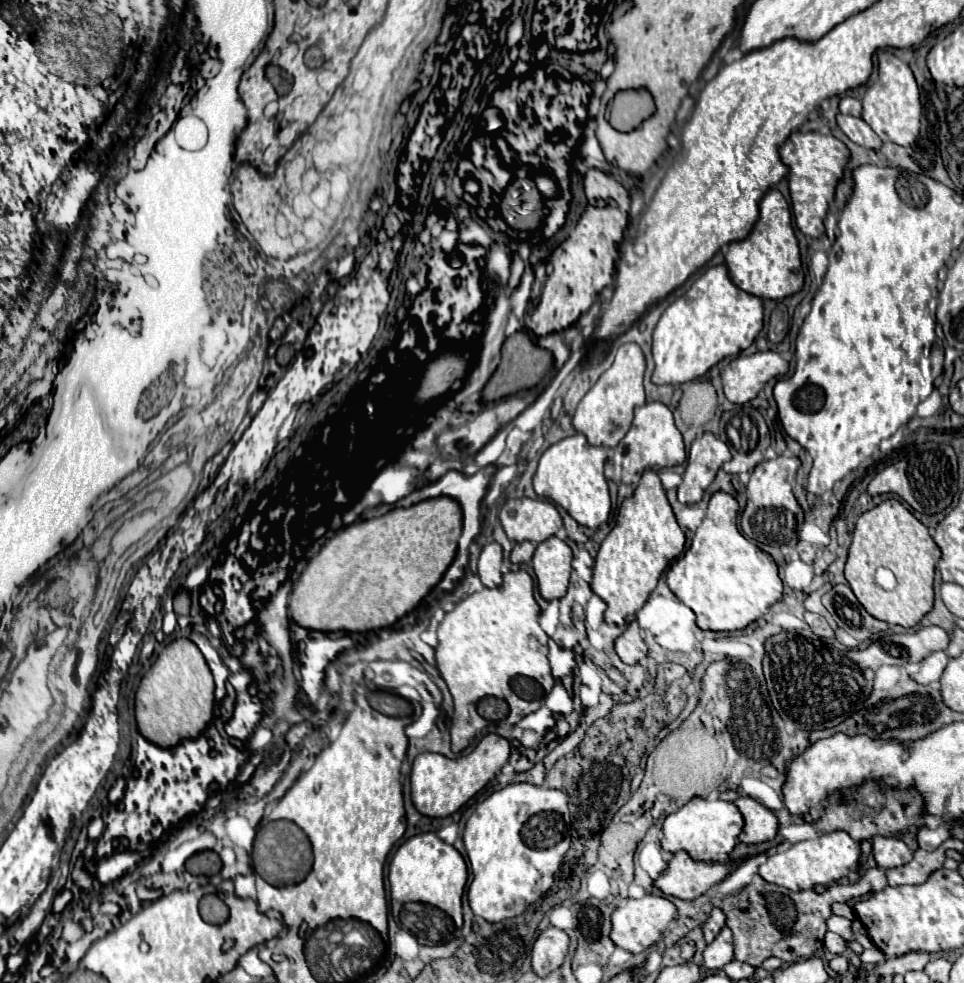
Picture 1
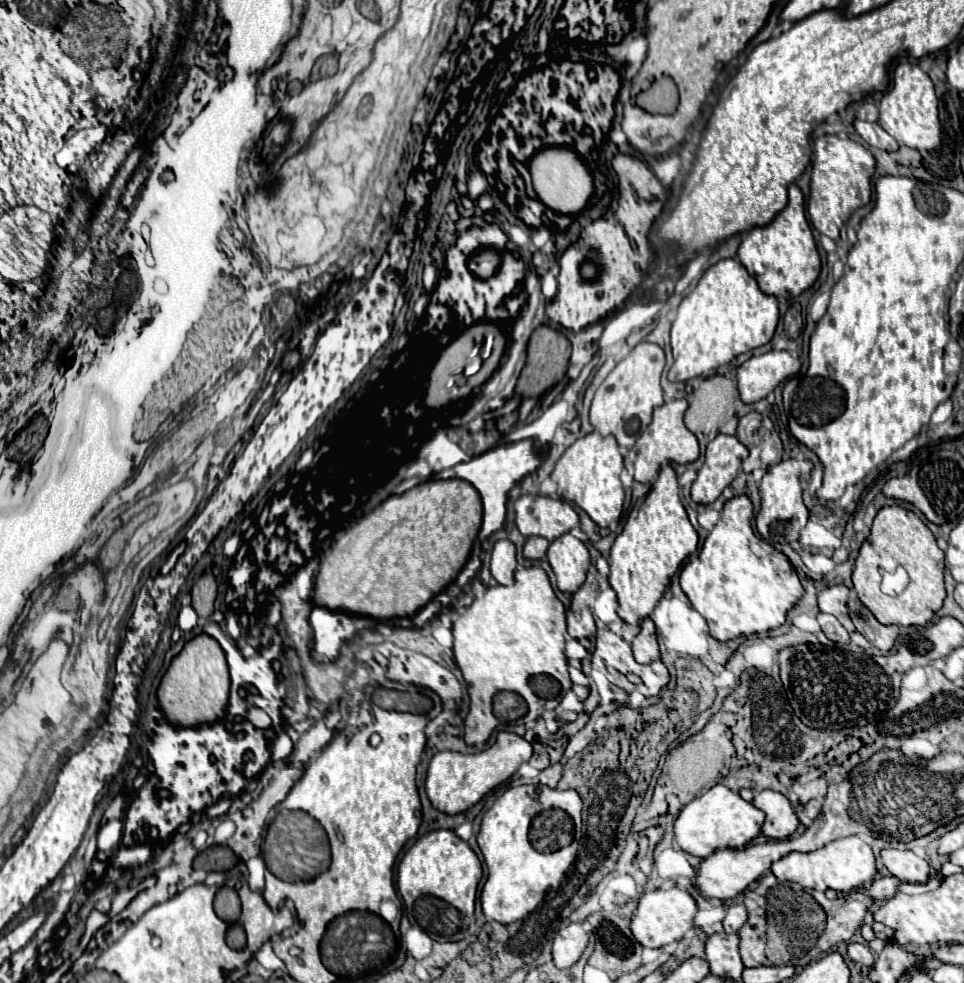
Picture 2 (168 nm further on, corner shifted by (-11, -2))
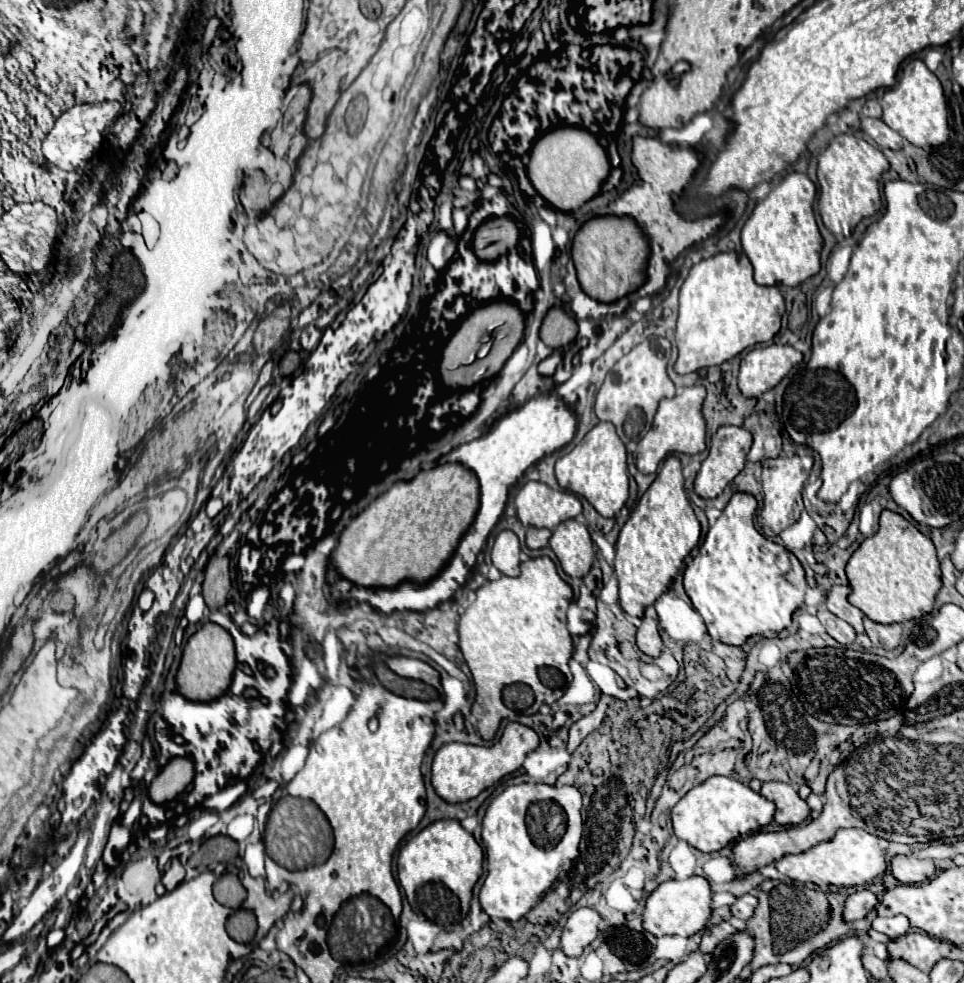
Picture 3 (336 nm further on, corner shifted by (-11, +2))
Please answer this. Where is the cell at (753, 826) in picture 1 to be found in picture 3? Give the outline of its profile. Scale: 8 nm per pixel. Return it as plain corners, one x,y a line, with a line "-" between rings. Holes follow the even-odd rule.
765,782
761,794
775,802
775,822
783,826
797,826
809,816
809,806
799,798
797,790
785,782

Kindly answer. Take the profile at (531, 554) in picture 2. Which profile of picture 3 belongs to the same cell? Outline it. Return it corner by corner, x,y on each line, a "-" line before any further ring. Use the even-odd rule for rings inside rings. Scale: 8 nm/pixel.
535,526
527,528
527,546
533,550
547,546
549,538
551,538
551,530
547,528
535,528

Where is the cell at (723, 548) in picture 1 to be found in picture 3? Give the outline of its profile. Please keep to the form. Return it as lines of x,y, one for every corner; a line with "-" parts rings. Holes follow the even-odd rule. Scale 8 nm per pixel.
733,494
719,520
709,528
699,556
687,564
683,578
685,592
703,616
711,638
729,646
741,646
755,634
785,630
793,612
803,604
807,588
801,562
755,530
757,506
751,494

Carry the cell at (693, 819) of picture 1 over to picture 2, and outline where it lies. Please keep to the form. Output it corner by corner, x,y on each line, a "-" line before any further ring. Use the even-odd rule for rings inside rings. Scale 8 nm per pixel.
717,784
681,810
679,818
675,820
675,840
681,850
693,856
709,856
719,848
747,846
761,832
763,820
765,814
757,810
751,802
745,802
739,794

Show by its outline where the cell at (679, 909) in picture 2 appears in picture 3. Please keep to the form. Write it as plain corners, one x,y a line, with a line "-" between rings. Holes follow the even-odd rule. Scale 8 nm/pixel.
691,876
687,880
667,880
659,884
659,888
647,898
643,912
643,926
659,936
677,934
677,936
693,936
705,928
711,918
711,886
703,876

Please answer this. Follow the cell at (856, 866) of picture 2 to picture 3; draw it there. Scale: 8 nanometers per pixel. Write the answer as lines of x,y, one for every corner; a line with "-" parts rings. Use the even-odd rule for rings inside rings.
849,828
849,830
839,830
833,840
821,842
809,848
807,852
783,856
781,860
775,862
775,866
781,874
803,884
811,882
819,888
825,888
829,884
835,884
837,888
855,888
855,886
865,886
877,876
885,874
887,864
883,852
885,848
879,836
869,834
861,828

